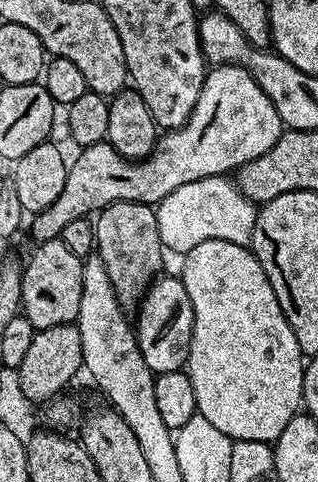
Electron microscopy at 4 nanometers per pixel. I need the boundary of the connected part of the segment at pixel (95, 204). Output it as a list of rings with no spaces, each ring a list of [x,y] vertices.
[[[228,64],[211,66],[205,72],[205,83],[199,99],[195,103],[195,108],[191,111],[190,119],[182,127],[159,134],[156,145],[152,149],[152,153],[148,153],[148,157],[126,159],[120,153],[116,153],[116,149],[112,149],[112,145],[105,141],[81,148],[77,152],[79,155],[72,159],[66,168],[64,190],[60,192],[60,197],[56,197],[56,201],[52,201],[52,205],[48,209],[37,212],[31,218],[34,219],[31,223],[29,220],[28,231],[30,227],[30,235],[34,238],[33,242],[40,244],[49,239],[59,238],[64,225],[68,225],[68,221],[76,221],[91,213],[97,213],[103,207],[113,203],[156,205],[161,199],[168,197],[168,193],[180,189],[180,185],[188,185],[188,181],[200,181],[204,177],[213,175],[226,177],[237,172],[238,168],[243,167],[248,161],[256,161],[256,157],[268,153],[268,149],[272,149],[272,145],[276,145],[283,130],[280,113],[276,113],[276,105],[272,105],[272,101],[268,101],[268,93],[264,93],[264,89],[260,89],[260,85],[256,85],[256,81],[252,77],[252,73],[248,73],[248,69]]]

